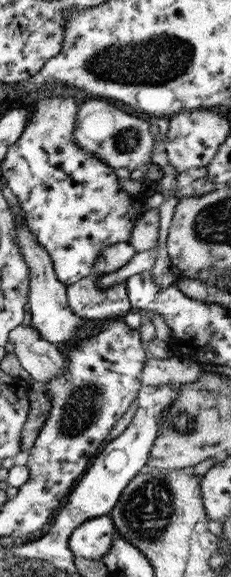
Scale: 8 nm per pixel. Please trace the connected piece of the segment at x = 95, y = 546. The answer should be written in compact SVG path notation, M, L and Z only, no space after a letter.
M109 515L82 523L69 538L69 547L80 558L98 560L109 554L114 546L116 525Z

